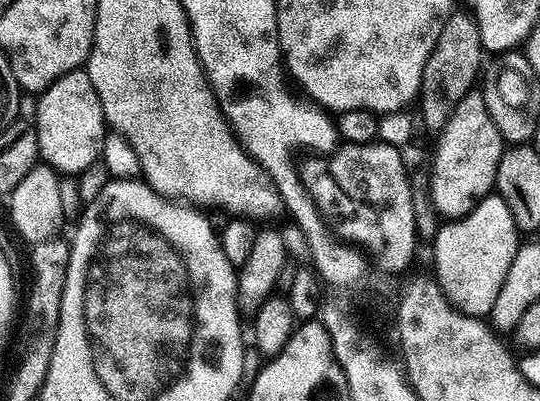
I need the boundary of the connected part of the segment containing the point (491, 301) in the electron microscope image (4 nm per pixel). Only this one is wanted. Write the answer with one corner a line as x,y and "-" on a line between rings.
490,195
484,197
467,216
446,220
444,224
433,241
432,272
435,279
440,283
451,304
459,311
472,317
488,318
491,307
495,307
495,298
507,279
511,259
515,259
515,251
519,244
519,230
515,219
502,197

